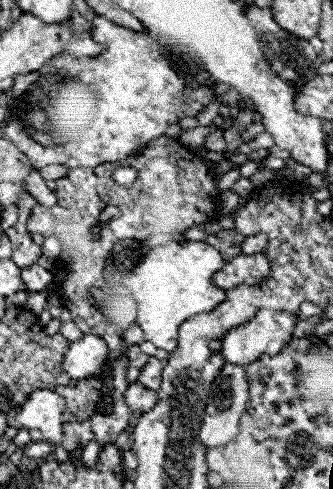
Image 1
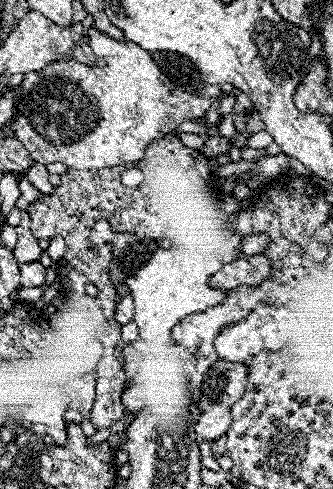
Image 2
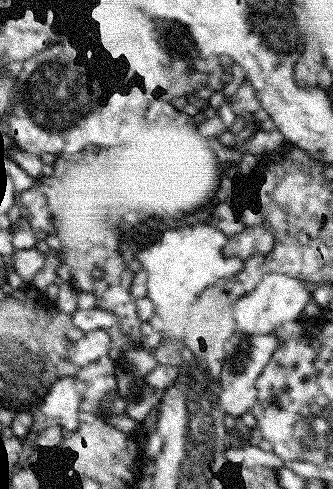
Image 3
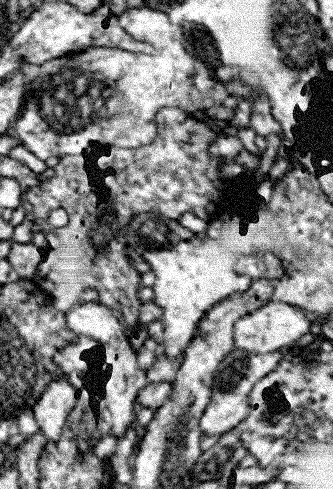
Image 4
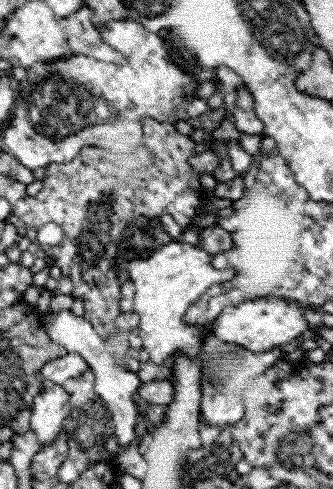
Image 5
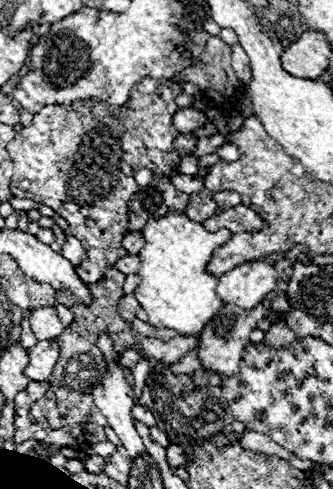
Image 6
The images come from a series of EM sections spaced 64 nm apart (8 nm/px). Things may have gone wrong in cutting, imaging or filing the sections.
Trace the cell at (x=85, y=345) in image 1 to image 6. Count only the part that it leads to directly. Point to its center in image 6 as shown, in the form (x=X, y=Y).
(x=47, y=324)

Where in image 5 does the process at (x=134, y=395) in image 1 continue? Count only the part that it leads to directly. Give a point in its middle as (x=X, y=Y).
(x=156, y=393)

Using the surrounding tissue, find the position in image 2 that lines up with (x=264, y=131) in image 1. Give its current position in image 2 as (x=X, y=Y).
(x=266, y=129)

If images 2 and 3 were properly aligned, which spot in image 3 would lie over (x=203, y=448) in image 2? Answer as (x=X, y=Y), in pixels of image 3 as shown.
(x=228, y=429)

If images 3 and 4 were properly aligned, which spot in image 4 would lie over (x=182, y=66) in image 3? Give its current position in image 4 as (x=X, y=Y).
(x=204, y=74)

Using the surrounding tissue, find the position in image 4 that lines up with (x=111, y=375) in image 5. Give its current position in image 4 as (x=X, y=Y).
(x=120, y=369)

